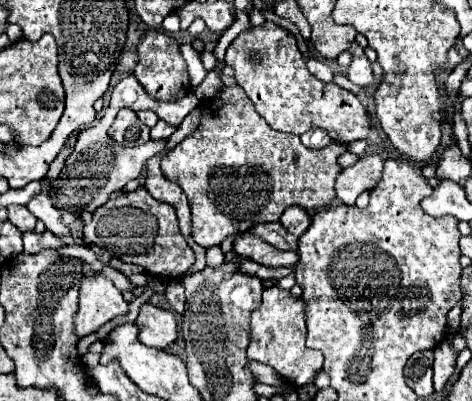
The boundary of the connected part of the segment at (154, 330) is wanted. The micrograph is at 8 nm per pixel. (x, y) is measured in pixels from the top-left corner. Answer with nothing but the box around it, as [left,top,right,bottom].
[136,302,178,350]

